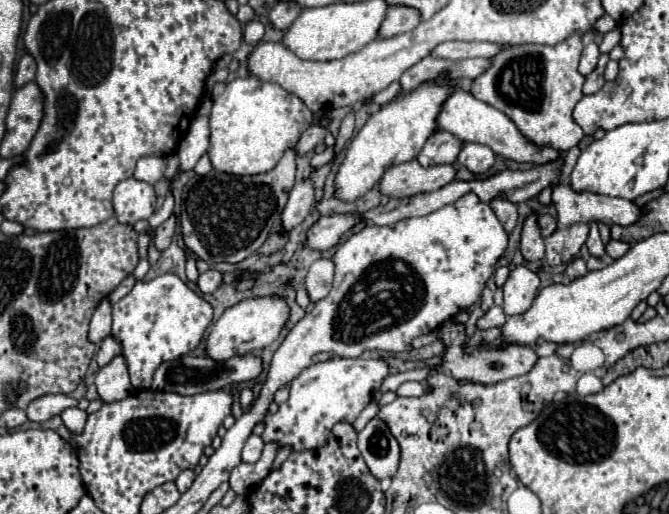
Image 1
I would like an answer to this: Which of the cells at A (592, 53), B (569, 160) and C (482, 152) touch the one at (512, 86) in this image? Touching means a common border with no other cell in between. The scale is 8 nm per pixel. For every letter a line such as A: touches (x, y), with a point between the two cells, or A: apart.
A: touches (578, 62)
B: touches (570, 148)
C: apart

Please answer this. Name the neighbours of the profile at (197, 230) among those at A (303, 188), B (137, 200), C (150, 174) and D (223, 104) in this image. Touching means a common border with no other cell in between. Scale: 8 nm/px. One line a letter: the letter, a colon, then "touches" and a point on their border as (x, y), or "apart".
A: touches (287, 201)
B: apart
C: apart
D: touches (257, 173)

